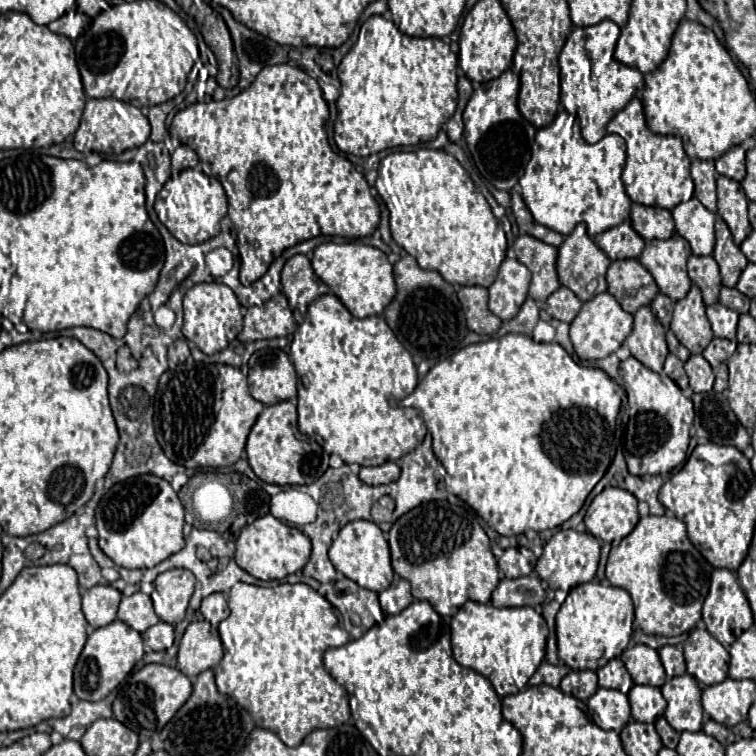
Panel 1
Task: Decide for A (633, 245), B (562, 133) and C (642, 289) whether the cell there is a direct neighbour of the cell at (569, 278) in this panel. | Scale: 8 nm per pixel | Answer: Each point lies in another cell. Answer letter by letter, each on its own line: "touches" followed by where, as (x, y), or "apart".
A: touches (602, 249)
B: touches (586, 229)
C: touches (605, 276)

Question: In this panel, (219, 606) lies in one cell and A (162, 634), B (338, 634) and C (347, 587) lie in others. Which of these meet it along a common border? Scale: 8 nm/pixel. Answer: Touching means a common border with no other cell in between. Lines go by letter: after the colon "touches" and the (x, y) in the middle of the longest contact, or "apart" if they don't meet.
A: apart
B: touches (229, 612)
C: apart

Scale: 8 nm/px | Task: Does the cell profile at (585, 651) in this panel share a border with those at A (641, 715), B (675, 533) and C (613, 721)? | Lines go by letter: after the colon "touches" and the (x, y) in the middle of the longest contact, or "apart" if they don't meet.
A: apart
B: touches (631, 601)
C: apart

